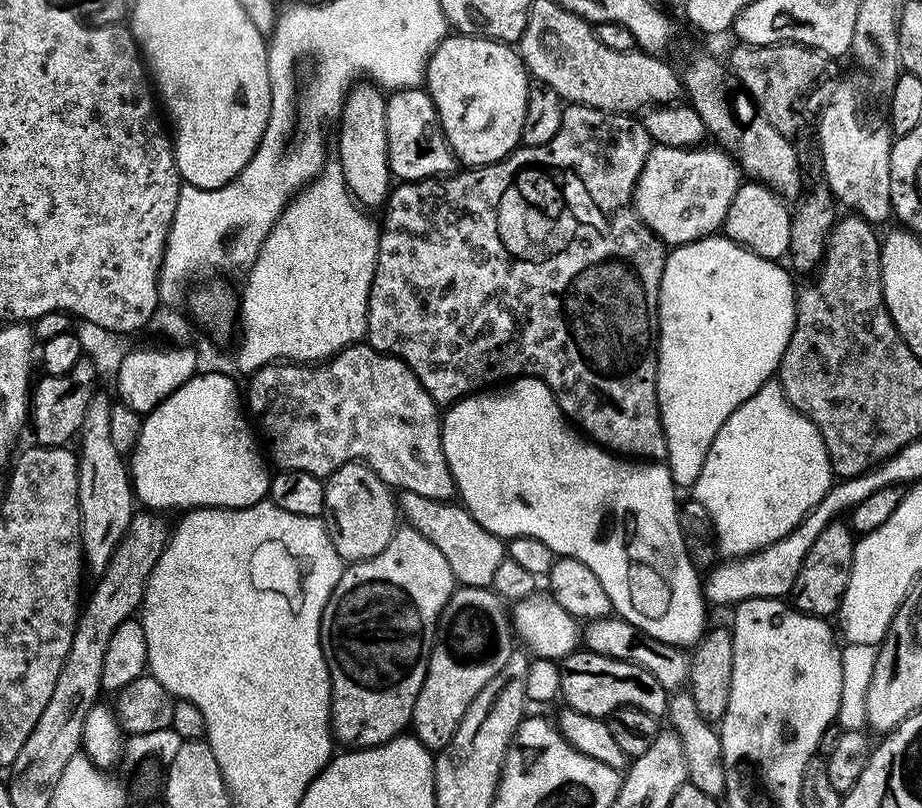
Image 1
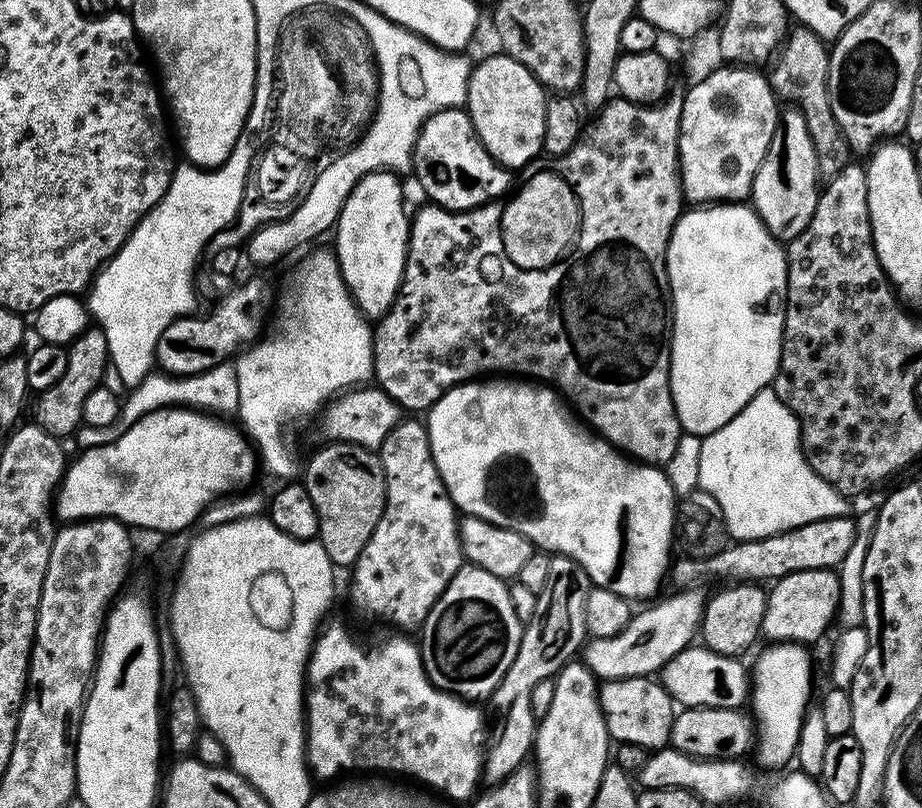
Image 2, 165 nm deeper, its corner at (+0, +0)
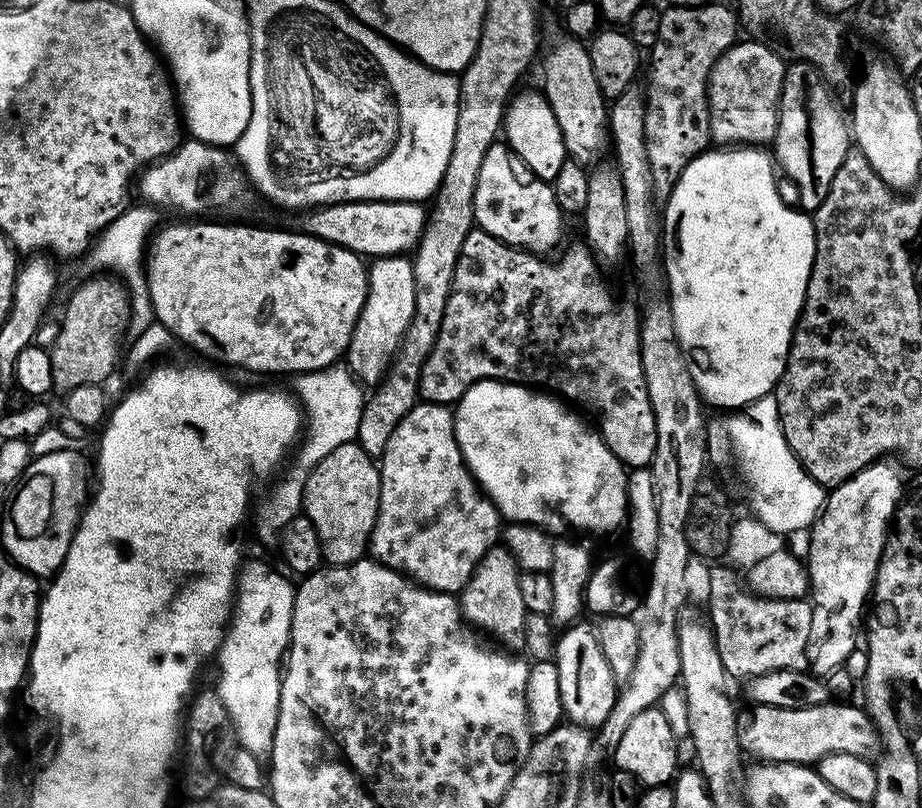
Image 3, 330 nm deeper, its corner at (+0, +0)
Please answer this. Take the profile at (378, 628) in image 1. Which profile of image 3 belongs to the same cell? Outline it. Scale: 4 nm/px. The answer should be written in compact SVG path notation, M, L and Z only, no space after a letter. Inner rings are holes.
M416 402L396 424L378 455L380 473L376 521L370 537L370 552L379 563L411 578L434 592L456 594L476 571L481 556L497 543L502 517L468 471L456 443L454 416L440 402Z

